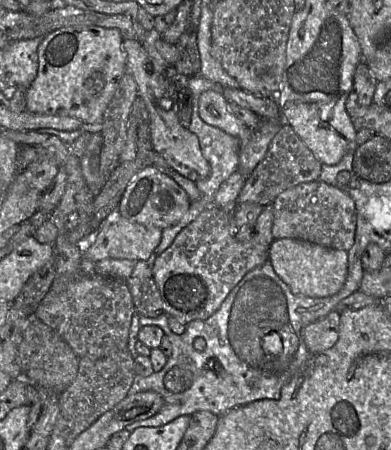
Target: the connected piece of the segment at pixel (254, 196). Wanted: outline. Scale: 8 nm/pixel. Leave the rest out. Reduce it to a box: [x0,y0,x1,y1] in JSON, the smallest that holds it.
[235,124,322,206]

